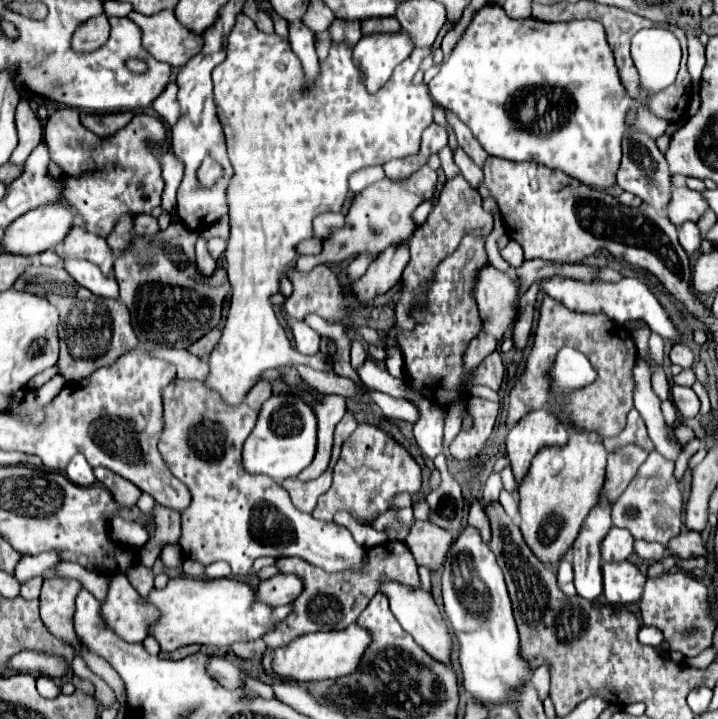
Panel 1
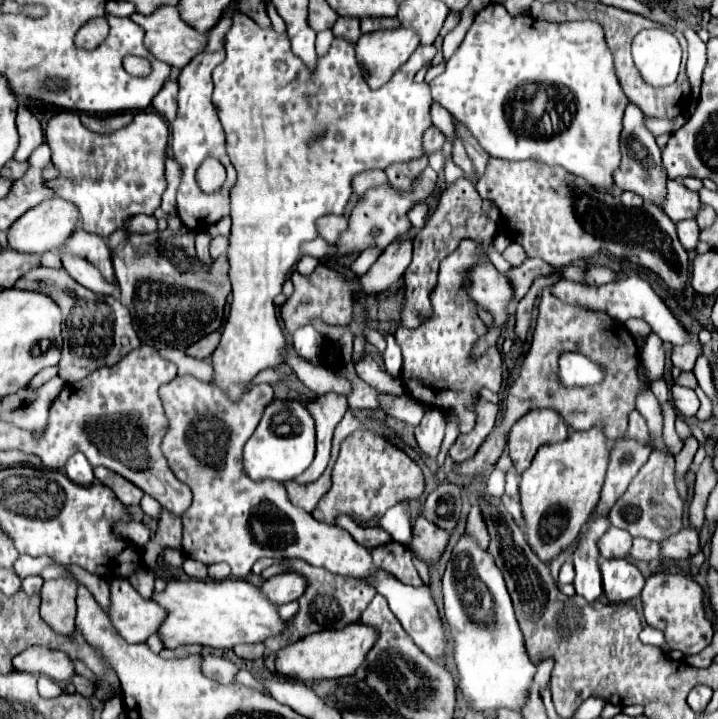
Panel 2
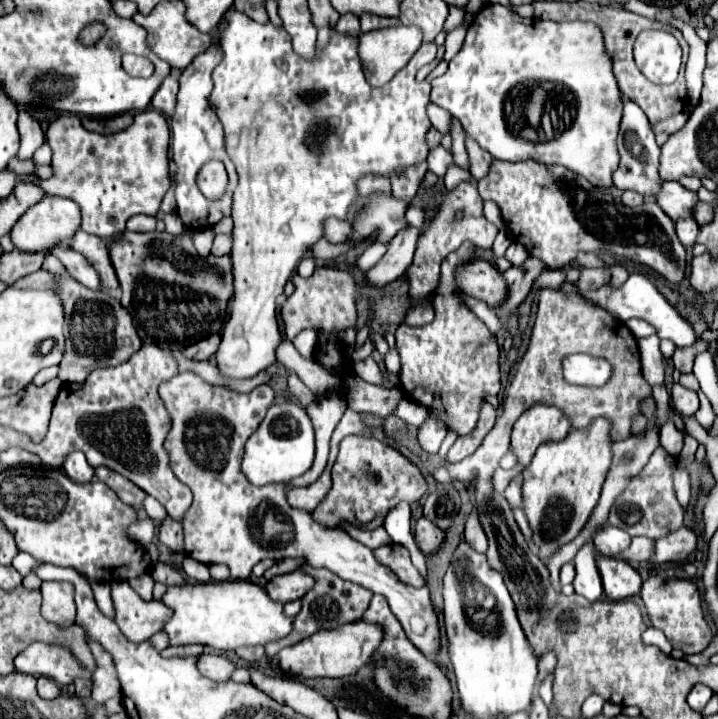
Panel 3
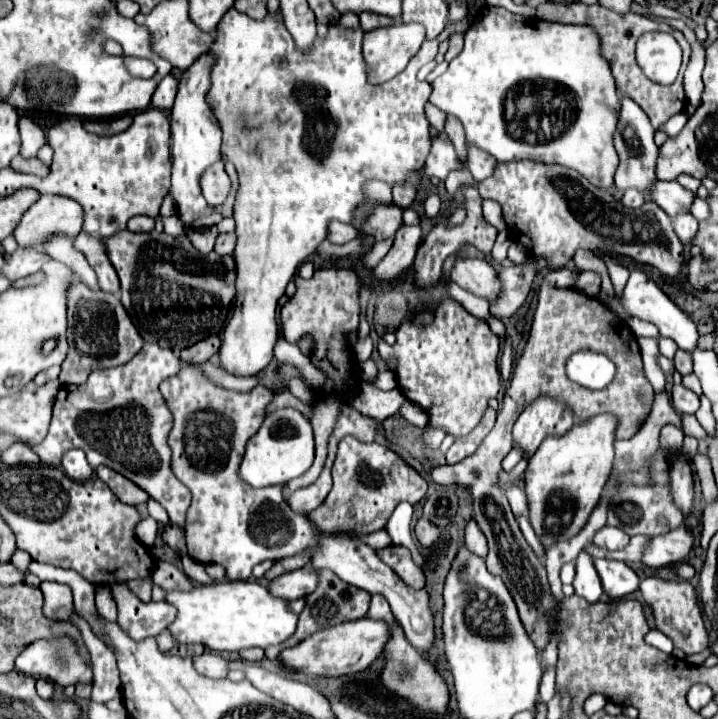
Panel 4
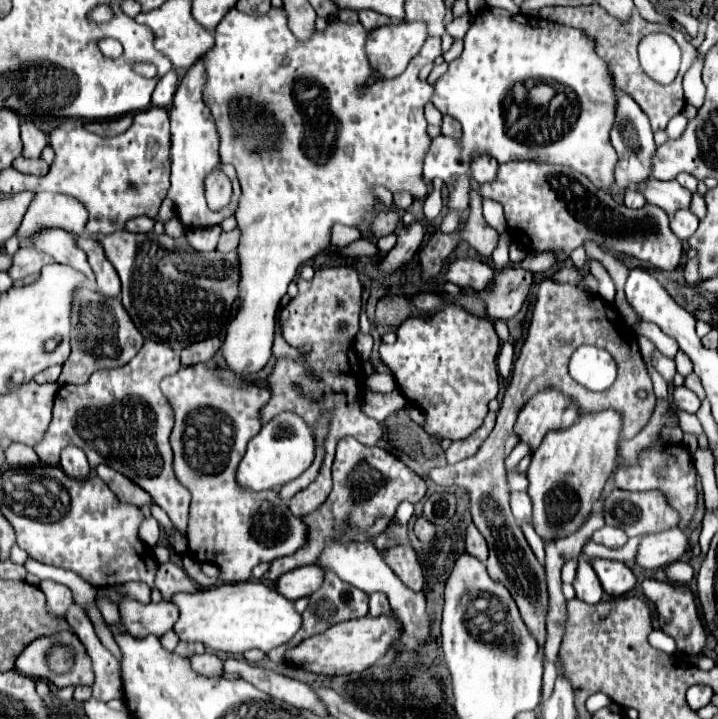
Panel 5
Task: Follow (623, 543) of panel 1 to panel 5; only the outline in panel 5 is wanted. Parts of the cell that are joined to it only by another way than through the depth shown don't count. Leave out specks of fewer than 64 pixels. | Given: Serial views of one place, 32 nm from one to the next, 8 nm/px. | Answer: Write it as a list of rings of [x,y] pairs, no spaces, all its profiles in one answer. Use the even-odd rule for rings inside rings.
[[[602,526],[600,530],[594,532],[592,540],[606,548],[622,548],[628,542],[628,536],[624,534],[624,530],[616,528],[616,526]]]

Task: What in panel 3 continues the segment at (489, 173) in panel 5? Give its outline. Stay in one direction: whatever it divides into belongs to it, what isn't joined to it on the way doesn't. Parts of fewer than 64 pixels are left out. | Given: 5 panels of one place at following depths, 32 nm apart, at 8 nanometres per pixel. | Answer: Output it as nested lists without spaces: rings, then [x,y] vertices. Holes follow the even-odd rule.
[[[466,136],[466,150],[468,150],[468,156],[470,156],[470,172],[476,180],[484,178],[488,174],[488,168],[490,168],[490,162],[492,162],[492,156],[488,152],[484,152],[476,140],[470,140]]]

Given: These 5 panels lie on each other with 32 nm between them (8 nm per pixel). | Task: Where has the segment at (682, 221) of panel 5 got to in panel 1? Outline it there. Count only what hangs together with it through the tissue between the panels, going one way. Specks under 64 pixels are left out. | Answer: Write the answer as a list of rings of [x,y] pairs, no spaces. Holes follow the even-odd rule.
[[[686,222],[678,228],[678,238],[680,238],[680,244],[682,248],[688,252],[688,254],[694,254],[694,252],[700,252],[700,244],[702,244],[702,236],[700,236],[700,230],[694,222]]]

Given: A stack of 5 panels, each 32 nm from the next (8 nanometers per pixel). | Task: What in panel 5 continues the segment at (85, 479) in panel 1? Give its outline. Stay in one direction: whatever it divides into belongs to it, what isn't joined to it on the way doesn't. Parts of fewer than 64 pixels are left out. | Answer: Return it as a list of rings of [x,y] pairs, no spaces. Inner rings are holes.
[[[68,446],[64,452],[62,452],[62,460],[60,460],[60,466],[62,470],[72,476],[72,478],[88,478],[90,476],[90,466],[88,466],[88,460],[86,460],[86,454],[76,448],[76,446]]]

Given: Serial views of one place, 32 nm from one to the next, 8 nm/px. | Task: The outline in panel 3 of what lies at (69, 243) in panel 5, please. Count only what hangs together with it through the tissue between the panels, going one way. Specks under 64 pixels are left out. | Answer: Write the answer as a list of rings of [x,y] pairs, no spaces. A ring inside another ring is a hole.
[[[68,242],[52,248],[52,254],[56,254],[60,258],[60,262],[66,266],[68,274],[78,280],[80,284],[92,288],[92,290],[104,290],[98,272],[88,264],[88,260],[84,260],[84,256],[80,256],[78,252],[70,252]]]

